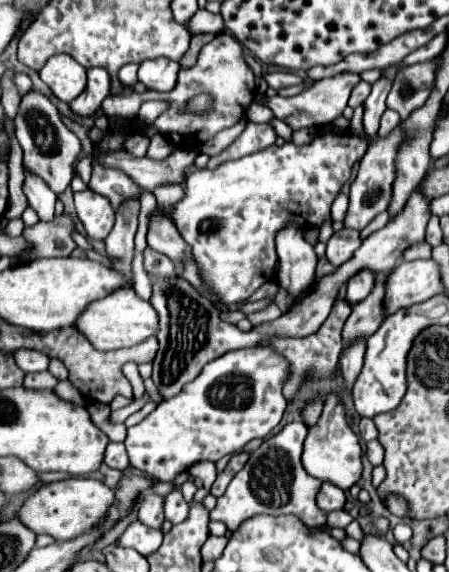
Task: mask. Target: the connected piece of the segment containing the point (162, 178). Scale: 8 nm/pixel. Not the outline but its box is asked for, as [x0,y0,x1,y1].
[104,146,196,192]

